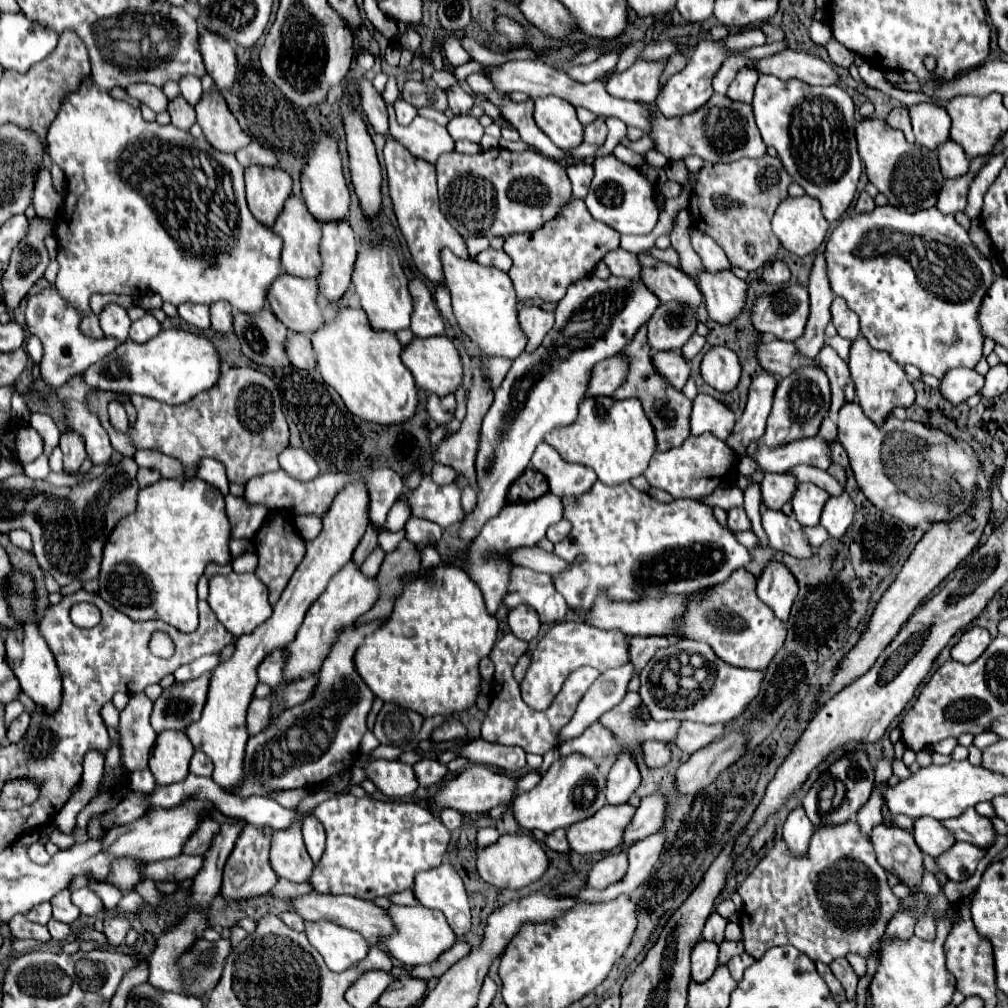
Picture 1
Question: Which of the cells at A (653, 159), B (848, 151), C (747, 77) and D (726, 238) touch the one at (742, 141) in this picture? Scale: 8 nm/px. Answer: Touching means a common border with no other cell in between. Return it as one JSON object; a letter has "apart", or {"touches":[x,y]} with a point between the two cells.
{"A":{"touches":[663,153]},"B":{"touches":[757,125]},"C":{"touches":[736,100]},"D":{"touches":[735,160]}}

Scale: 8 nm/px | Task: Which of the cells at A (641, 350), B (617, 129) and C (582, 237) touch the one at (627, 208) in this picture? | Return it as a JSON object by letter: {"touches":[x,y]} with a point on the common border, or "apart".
{"A":"apart","B":{"touches":[603,155]},"C":{"touches":[600,220]}}

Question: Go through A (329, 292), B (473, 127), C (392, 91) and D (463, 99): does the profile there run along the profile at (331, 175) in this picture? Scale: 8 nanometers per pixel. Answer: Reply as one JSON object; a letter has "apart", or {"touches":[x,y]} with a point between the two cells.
{"A":{"touches":[334,220]},"B":"apart","C":"apart","D":"apart"}

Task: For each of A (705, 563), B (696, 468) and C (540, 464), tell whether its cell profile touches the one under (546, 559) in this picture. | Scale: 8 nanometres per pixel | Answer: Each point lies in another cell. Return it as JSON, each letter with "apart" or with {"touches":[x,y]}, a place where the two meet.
{"A":{"touches":[559,557]},"B":"apart","C":"apart"}

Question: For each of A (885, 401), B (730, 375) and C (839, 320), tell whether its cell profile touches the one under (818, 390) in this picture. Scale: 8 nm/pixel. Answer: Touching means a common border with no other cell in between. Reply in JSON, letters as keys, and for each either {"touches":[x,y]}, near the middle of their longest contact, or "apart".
{"A":"apart","B":"apart","C":"apart"}

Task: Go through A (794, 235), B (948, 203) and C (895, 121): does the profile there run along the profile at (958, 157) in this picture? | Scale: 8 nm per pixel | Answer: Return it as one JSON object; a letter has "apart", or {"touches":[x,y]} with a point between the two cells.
{"A":"apart","B":{"touches":[961,175]},"C":"apart"}

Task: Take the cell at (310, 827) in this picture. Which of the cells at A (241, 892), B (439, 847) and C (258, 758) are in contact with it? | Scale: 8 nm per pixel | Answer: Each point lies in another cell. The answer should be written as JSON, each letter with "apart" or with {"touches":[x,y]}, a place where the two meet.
{"A":"apart","B":{"touches":[324,833]},"C":"apart"}

